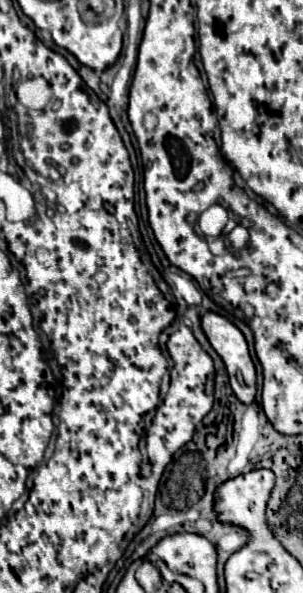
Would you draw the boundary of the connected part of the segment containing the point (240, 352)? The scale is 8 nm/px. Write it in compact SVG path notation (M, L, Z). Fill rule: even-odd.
M207 311L201 317L201 327L203 327L211 347L223 359L235 395L245 405L251 405L255 399L255 391L257 391L255 365L249 355L249 347L247 347L243 333L229 319L225 319L223 315L213 313L213 311ZM237 373L243 375L243 381L245 381L243 385L237 381Z

